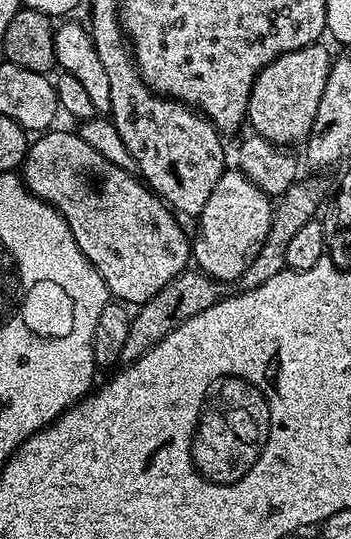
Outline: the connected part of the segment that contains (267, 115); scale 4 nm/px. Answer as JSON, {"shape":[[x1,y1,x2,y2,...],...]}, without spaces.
{"shape":[[316,42,269,62,257,74,249,94,246,123,249,128,251,124,250,131,280,146,302,145,311,132,313,118,317,118,317,106,329,78,332,59,323,42]]}

